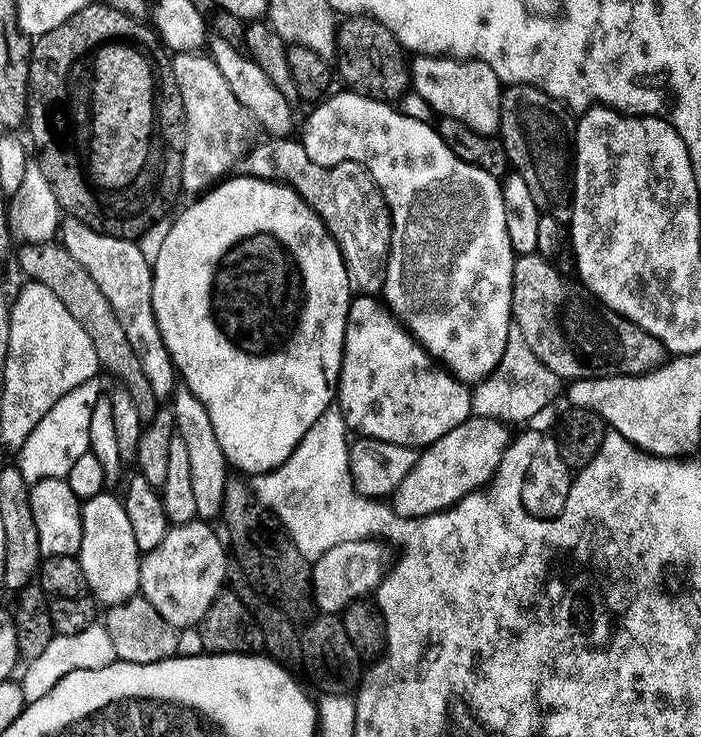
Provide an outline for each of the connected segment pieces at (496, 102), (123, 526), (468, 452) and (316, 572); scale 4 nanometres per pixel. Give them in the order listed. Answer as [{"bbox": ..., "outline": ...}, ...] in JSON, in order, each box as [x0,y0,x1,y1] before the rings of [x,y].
[{"bbox":[410,54,504,137],"outline":[[[420,54],[411,61],[410,84],[418,95],[421,95],[432,107],[433,113],[437,117],[462,122],[466,126],[470,126],[470,130],[474,130],[483,136],[495,137],[499,133],[504,88],[500,83],[498,74],[494,74],[494,70],[490,70],[490,66],[486,66],[486,62],[461,60],[450,56],[425,56]]]},{"bbox":[78,494,142,606],"outline":[[[103,494],[83,501],[82,513],[82,550],[78,559],[82,570],[86,570],[89,593],[104,606],[121,604],[133,599],[140,592],[140,561],[142,553],[138,542],[134,542],[134,530],[130,527],[130,518],[126,518],[123,503],[117,497],[115,500],[109,494]]]},{"bbox":[394,418,513,520],"outline":[[[477,418],[458,426],[458,430],[450,430],[446,438],[434,442],[427,450],[419,453],[410,478],[406,478],[406,482],[402,482],[394,494],[396,512],[408,520],[436,516],[461,504],[473,492],[487,488],[496,477],[506,450],[513,442],[513,433],[508,431],[510,428],[506,423]]]},{"bbox":[311,540,386,616],"outline":[[[375,540],[346,542],[326,550],[326,554],[311,565],[311,599],[316,600],[323,615],[340,616],[356,600],[371,597],[379,589],[380,581],[386,575],[386,568],[380,565],[380,547]]]}]

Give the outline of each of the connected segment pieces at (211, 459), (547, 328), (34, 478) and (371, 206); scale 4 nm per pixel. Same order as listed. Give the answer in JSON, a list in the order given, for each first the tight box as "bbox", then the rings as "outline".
[{"bbox":[171,386,230,522],"outline":[[[186,386],[177,387],[171,397],[174,419],[174,432],[186,442],[186,451],[190,457],[190,475],[194,490],[198,517],[205,522],[216,522],[224,515],[224,498],[226,486],[230,479],[230,465],[222,445],[218,442],[218,434],[214,430],[214,422],[210,422],[210,414],[206,406]]]},{"bbox":[512,254,666,382],"outline":[[[539,254],[520,256],[517,259],[516,269],[512,274],[514,286],[512,318],[522,330],[526,346],[554,374],[560,376],[564,382],[605,380],[619,376],[644,376],[665,363],[666,349],[662,346],[662,342],[658,342],[658,338],[646,334],[646,330],[607,308],[589,288],[575,279],[567,280],[552,264],[555,263],[551,259]]]},{"bbox":[18,378,104,486],"outline":[[[97,378],[70,390],[50,414],[38,422],[34,434],[18,450],[18,467],[29,486],[43,480],[63,480],[70,474],[83,455],[91,453],[90,422],[94,422],[94,410],[102,403],[104,392],[103,379]]]},{"bbox":[239,138,394,297],"outline":[[[268,138],[265,141],[265,144],[264,141],[257,143],[240,161],[239,171],[255,180],[274,180],[293,188],[320,215],[320,221],[336,239],[353,289],[362,296],[379,297],[388,277],[388,256],[392,252],[394,233],[392,211],[374,178],[354,162],[342,162],[333,168],[318,166],[318,162],[306,154],[299,139]]]}]

